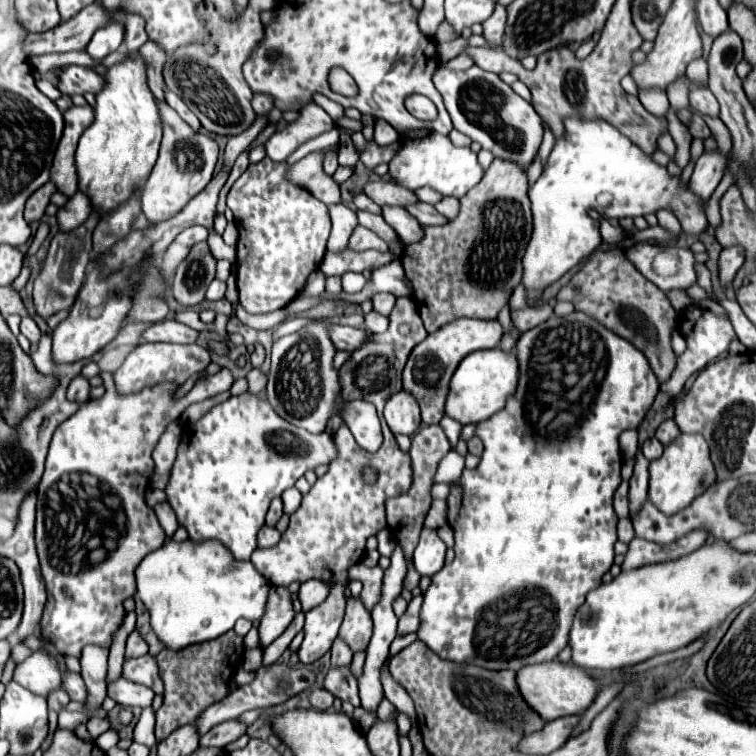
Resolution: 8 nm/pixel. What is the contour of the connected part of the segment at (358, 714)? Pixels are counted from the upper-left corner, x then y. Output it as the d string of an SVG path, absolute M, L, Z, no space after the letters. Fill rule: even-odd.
M362 706L355 708L353 713L353 720L359 725L360 732L365 735L377 720L376 712L367 712ZM362 729L362 731L361 731Z

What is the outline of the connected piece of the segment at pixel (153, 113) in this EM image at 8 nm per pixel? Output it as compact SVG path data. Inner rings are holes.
M139 50L133 54L127 52L123 62L109 66L103 80L105 80L105 86L97 94L97 102L93 108L95 120L83 132L77 152L75 152L79 190L89 194L93 208L97 208L101 214L109 212L109 210L117 208L117 204L125 202L131 196L133 184L139 184L149 176L149 172L157 160L157 152L159 152L159 144L161 144L161 130L163 130L157 100L147 84L147 62Z

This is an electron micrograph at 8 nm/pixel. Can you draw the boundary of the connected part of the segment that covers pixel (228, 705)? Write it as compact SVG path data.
M273 664L269 668L259 668L257 670L257 676L255 680L249 684L249 686L239 686L237 690L229 692L221 702L215 702L213 706L209 706L201 718L197 718L197 722L193 722L197 726L197 732L199 736L203 736L205 732L209 732L213 726L225 722L225 720L235 720L239 718L243 712L247 710L255 710L255 708L269 708L269 706L275 706L275 704L281 704L285 700L289 700L291 696L299 694L301 690L307 690L309 686L313 686L315 682L315 674L311 670L305 670L305 668L289 668L287 664Z

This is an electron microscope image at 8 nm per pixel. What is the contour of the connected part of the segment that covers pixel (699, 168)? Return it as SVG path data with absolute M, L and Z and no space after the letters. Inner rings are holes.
M717 150L713 154L701 154L701 158L695 162L695 170L689 180L689 190L699 198L701 208L707 208L707 202L723 176L725 164L727 160Z

